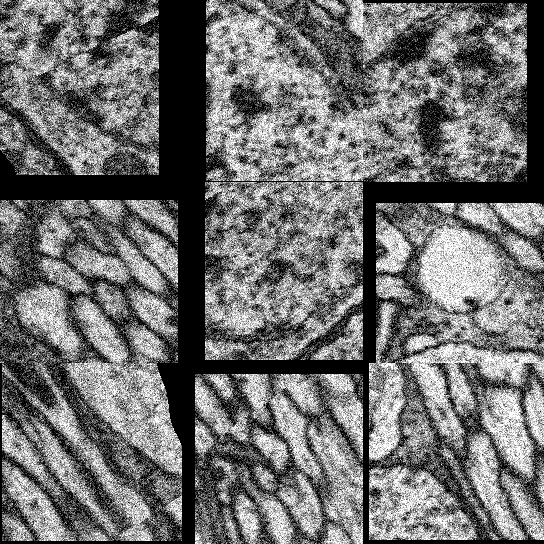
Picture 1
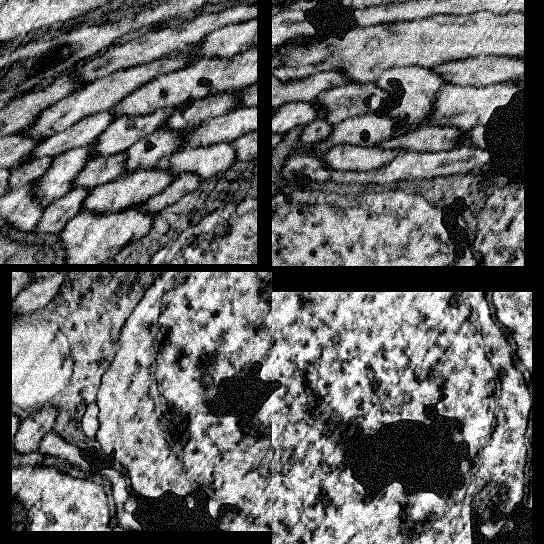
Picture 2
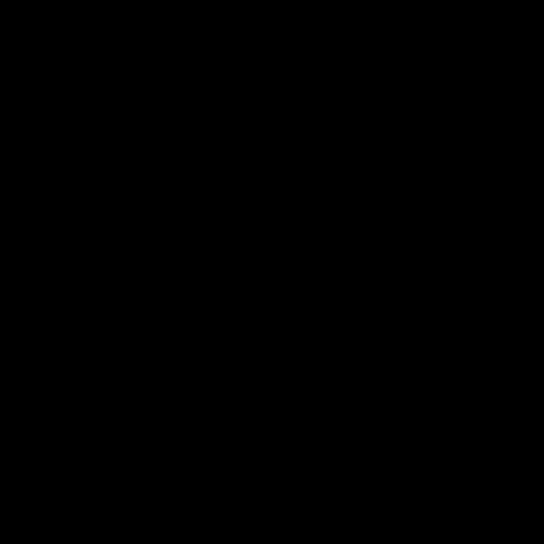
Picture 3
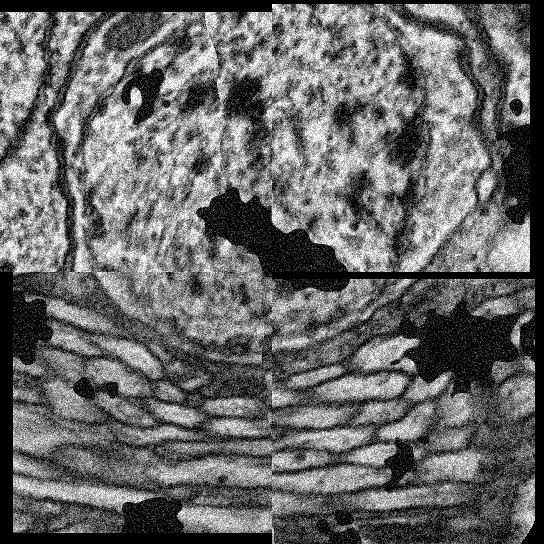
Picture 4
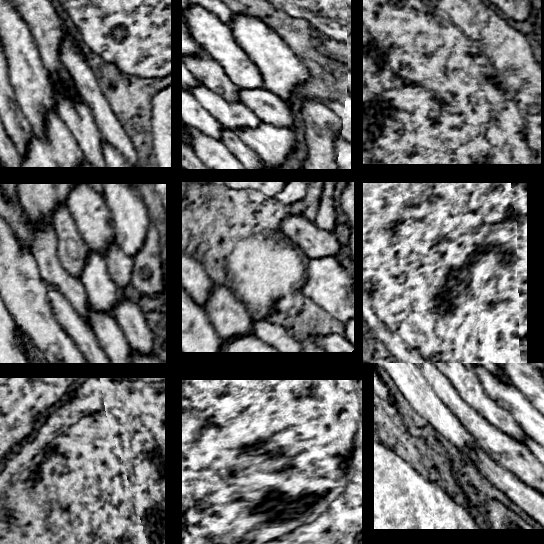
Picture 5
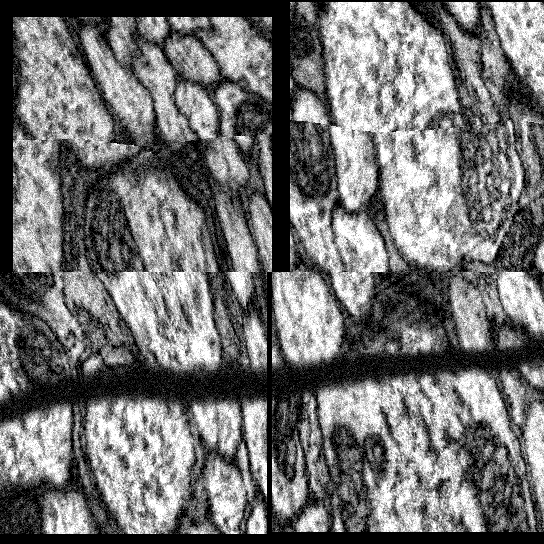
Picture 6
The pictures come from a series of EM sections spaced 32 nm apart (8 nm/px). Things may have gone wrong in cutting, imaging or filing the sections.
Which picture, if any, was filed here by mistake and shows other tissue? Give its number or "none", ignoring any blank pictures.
6

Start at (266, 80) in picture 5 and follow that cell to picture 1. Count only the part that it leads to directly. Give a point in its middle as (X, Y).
(41, 309)

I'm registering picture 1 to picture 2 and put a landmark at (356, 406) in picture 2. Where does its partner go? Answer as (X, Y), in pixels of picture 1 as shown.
(228, 202)

